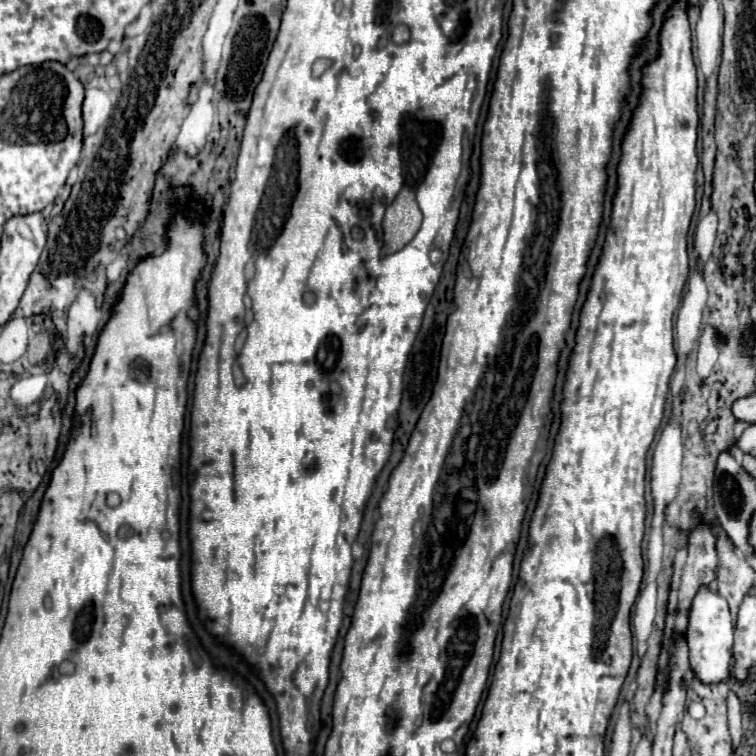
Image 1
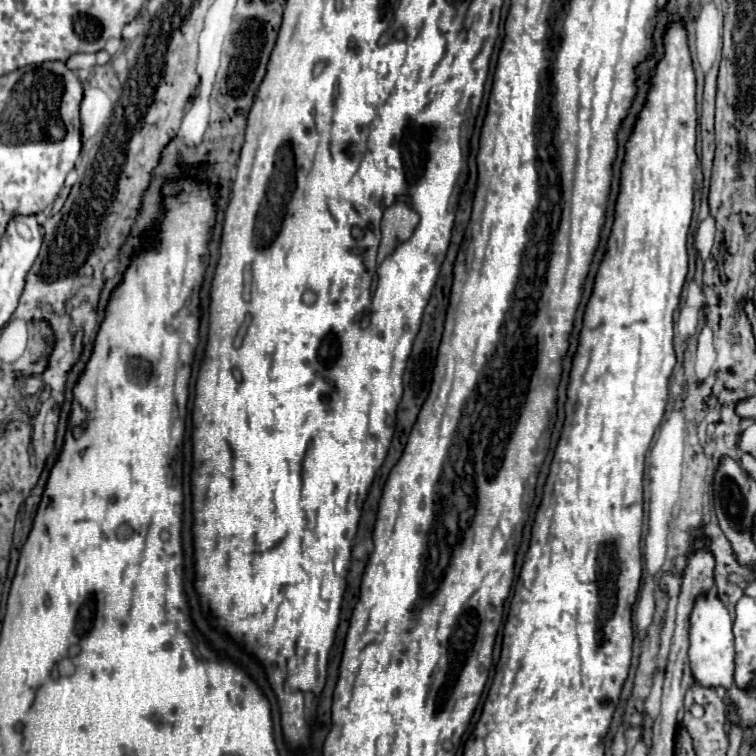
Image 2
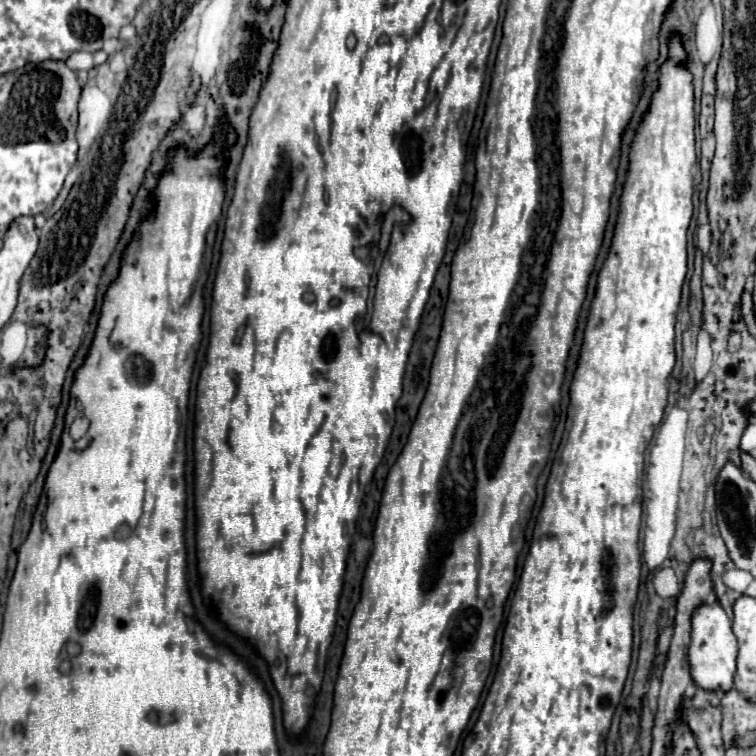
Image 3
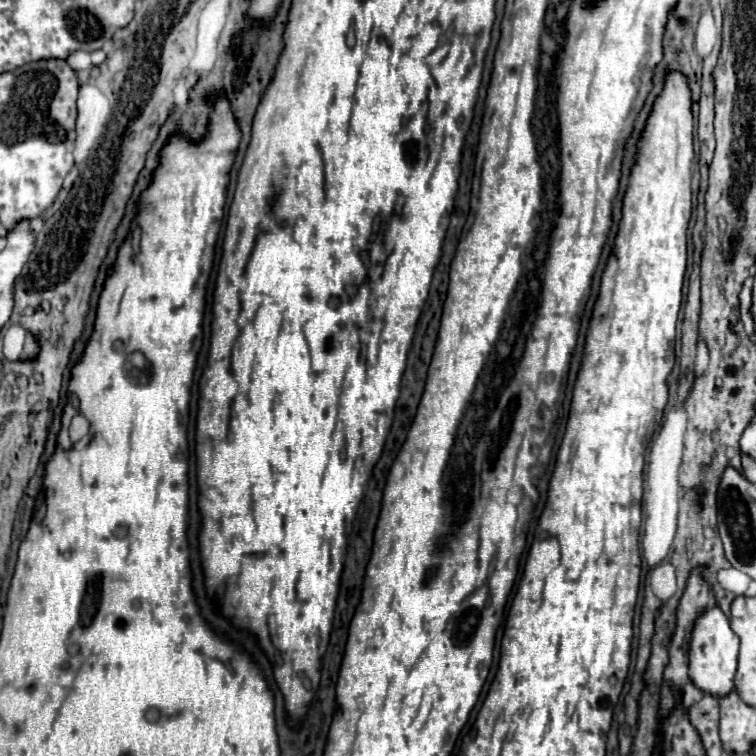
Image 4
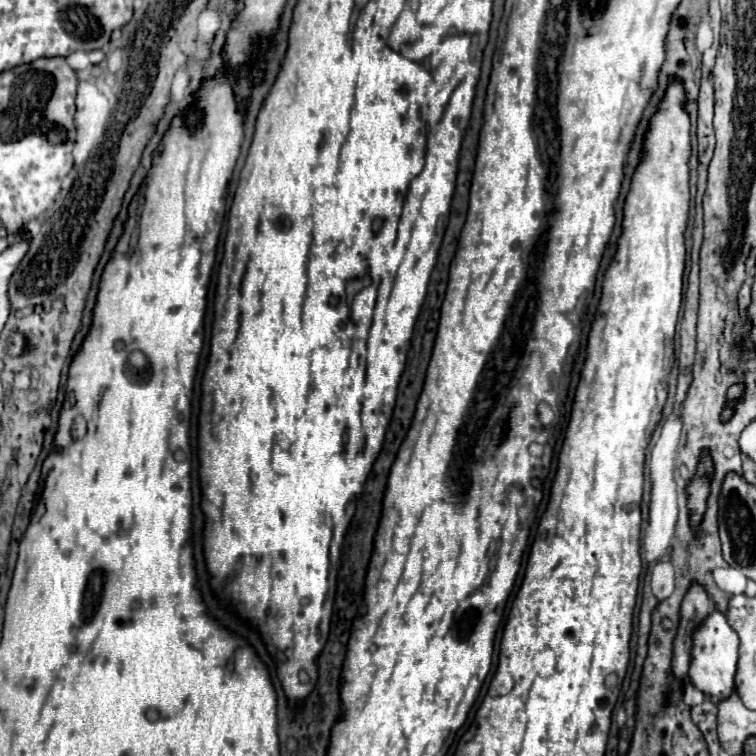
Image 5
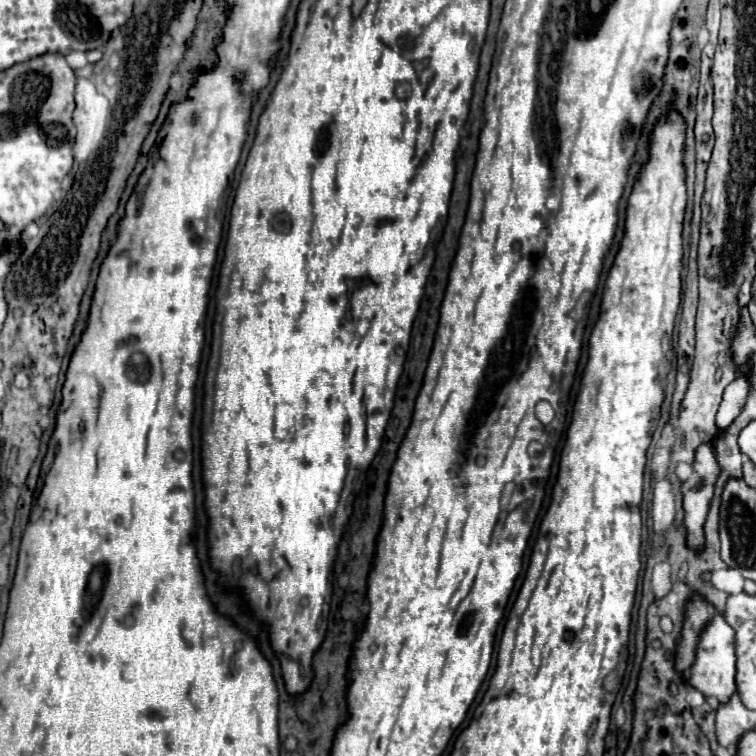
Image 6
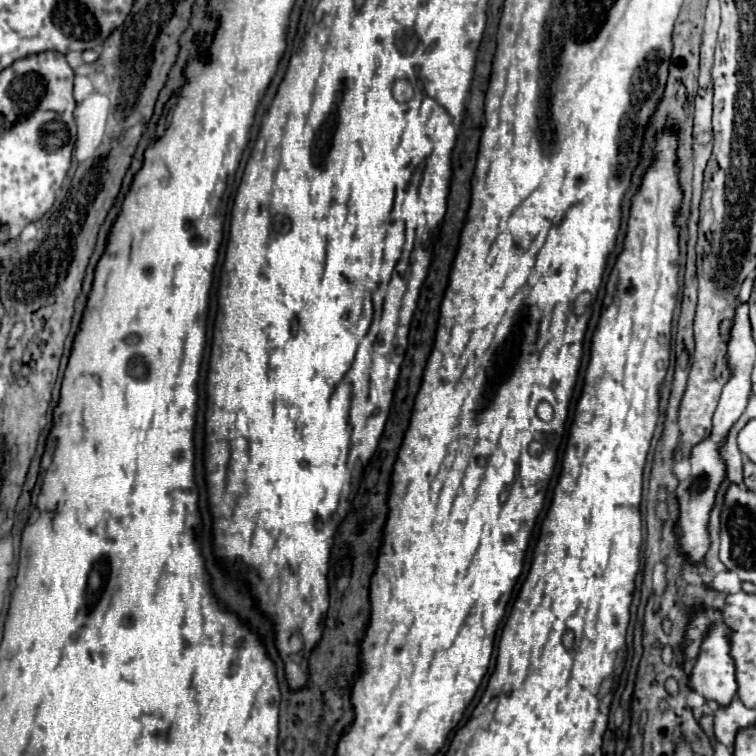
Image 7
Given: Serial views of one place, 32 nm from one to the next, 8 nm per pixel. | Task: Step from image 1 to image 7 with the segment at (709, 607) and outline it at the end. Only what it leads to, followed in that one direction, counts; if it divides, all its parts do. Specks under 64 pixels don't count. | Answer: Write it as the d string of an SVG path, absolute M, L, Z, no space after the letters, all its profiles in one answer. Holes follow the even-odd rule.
M724 622L712 626L708 636L704 638L700 646L700 654L696 658L696 670L692 668L688 686L700 696L704 696L708 702L710 700L718 702L718 706L728 706L732 702L736 694L736 676L734 676L734 662L730 656L730 630L726 628Z

